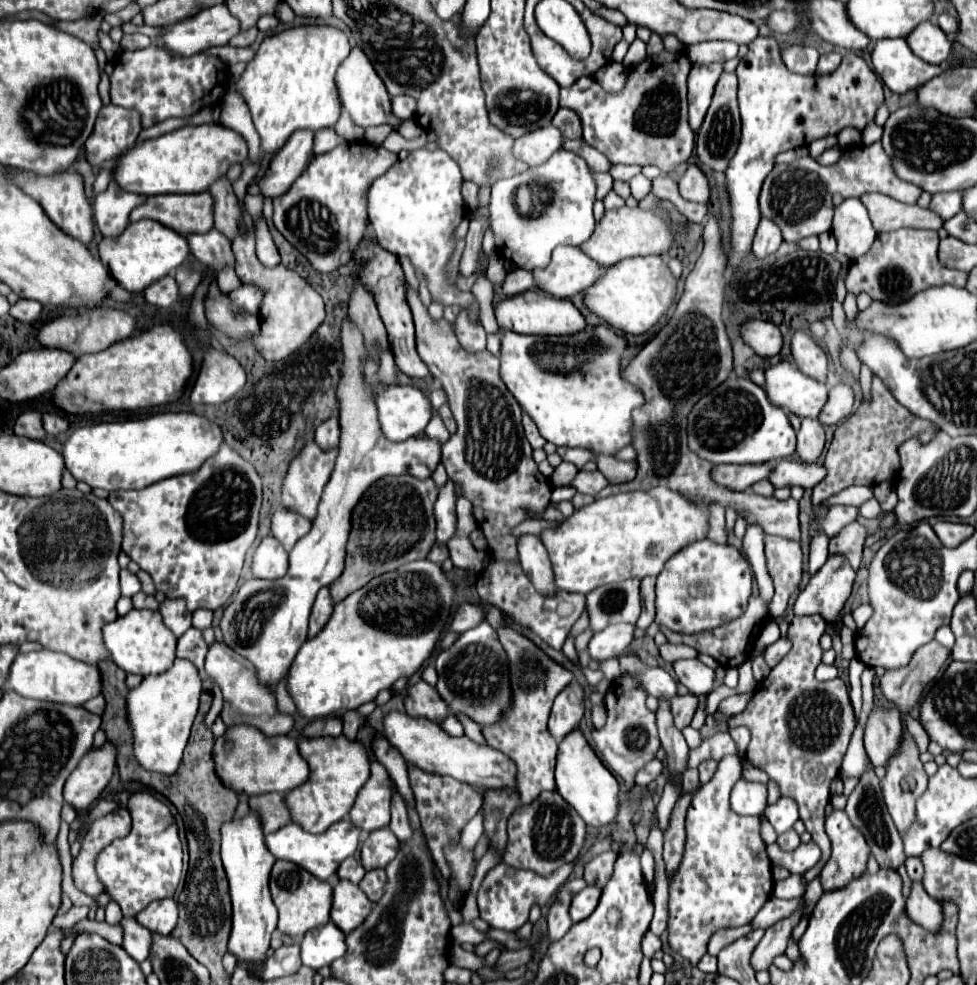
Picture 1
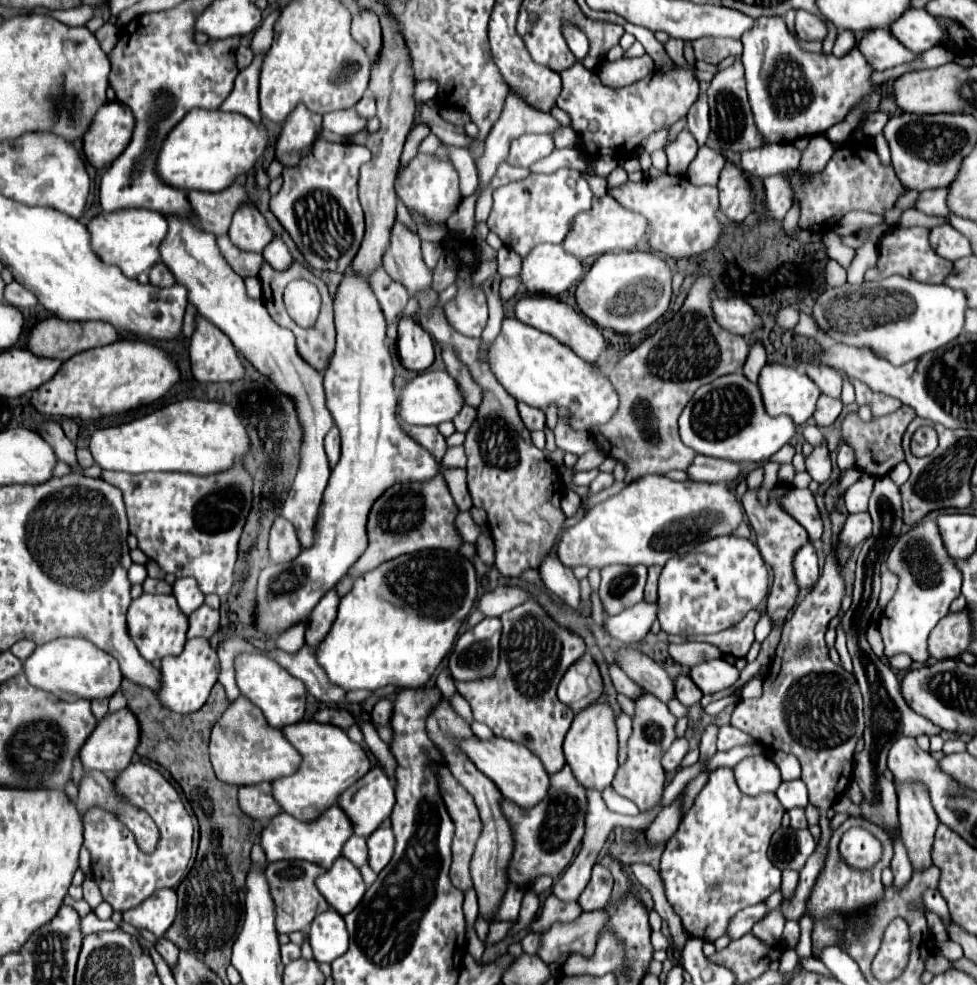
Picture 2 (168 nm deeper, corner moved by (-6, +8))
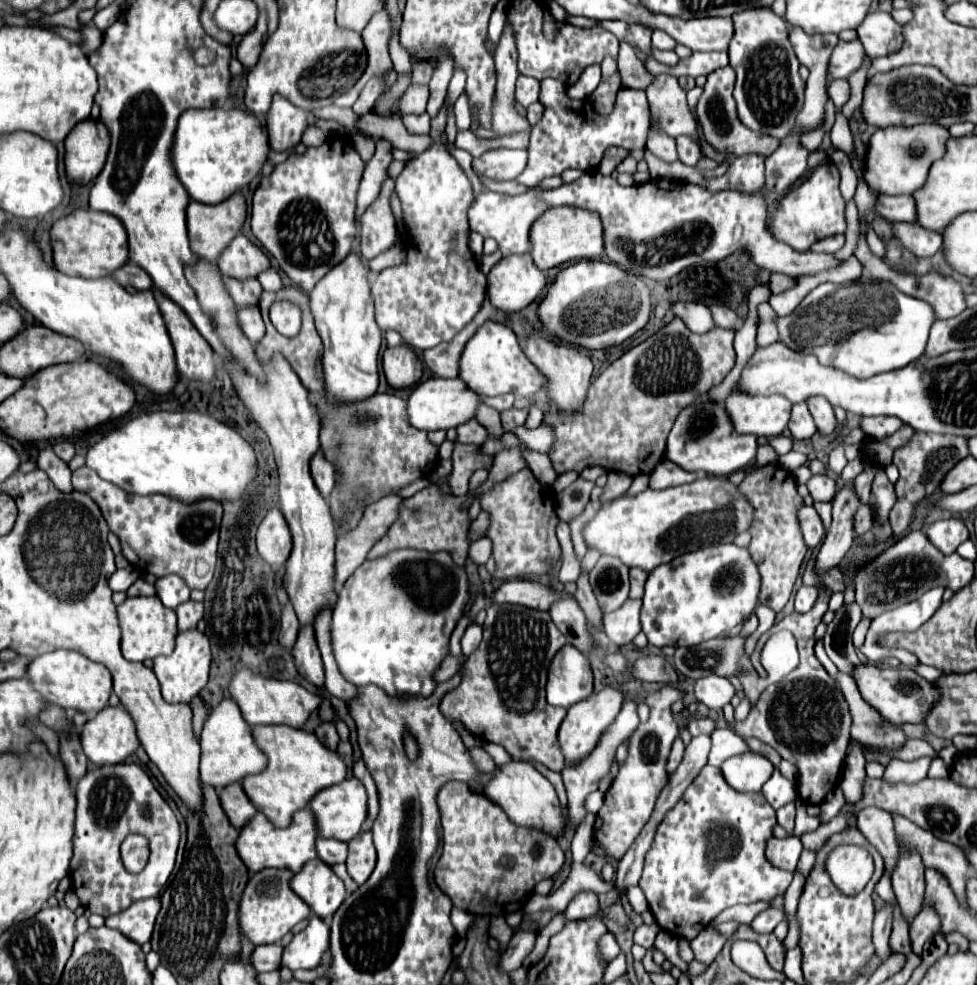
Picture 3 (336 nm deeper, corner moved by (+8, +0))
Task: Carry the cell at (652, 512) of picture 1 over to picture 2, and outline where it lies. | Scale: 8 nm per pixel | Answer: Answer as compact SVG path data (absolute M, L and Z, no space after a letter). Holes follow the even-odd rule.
M643 476L643 480L635 480L625 486L619 494L607 498L587 512L587 516L575 526L567 528L557 544L557 556L567 568L587 566L587 568L605 568L611 564L645 564L645 566L665 566L665 562L673 556L683 556L697 548L701 542L711 540L715 536L731 534L743 520L741 504L729 492L729 488L707 482L675 482L667 476Z

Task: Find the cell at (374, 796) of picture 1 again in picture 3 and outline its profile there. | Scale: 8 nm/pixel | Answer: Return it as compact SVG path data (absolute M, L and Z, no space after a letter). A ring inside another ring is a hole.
M347 778L341 784L335 784L333 788L325 788L313 796L309 802L309 808L315 816L317 832L323 838L335 838L341 842L349 842L353 836L361 832L361 824L367 818L367 794L363 784L357 778Z

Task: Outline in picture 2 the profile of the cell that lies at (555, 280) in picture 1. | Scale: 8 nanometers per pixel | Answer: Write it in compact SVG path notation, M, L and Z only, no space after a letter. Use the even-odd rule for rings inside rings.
M543 244L523 258L521 280L529 292L557 296L575 286L585 274L583 260L567 254L561 246Z

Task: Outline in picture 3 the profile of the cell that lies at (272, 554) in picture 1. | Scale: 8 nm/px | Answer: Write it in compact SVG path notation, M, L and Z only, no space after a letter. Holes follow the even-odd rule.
M275 506L267 512L257 530L257 550L263 560L275 570L281 568L291 554L291 532L285 522L285 516Z

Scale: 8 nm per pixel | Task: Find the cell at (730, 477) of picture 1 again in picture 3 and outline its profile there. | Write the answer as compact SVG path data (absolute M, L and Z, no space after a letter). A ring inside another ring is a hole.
M661 460L651 472L649 472L649 488L671 488L671 486L681 486L697 478L693 472L685 472L671 460Z

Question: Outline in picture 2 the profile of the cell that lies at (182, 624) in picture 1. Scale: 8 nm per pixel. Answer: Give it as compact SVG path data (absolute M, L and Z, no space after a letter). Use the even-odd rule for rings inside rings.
M185 578L185 580L177 580L173 584L173 596L181 608L183 614L193 614L201 604L203 604L203 594L199 592L195 580Z

